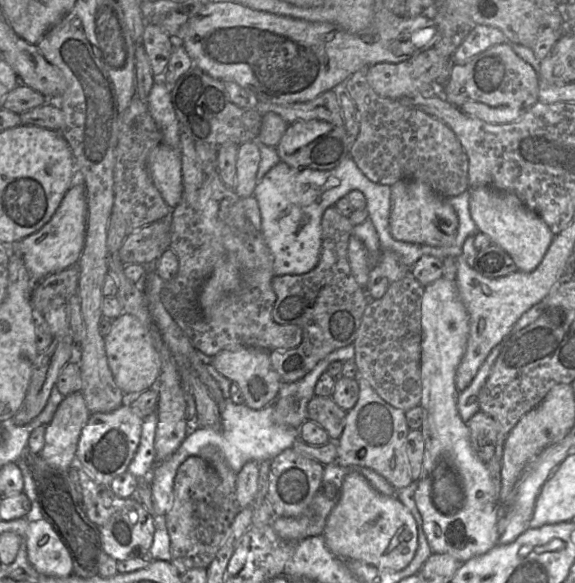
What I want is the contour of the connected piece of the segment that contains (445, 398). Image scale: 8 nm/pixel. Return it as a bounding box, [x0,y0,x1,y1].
[415,277,498,563]

